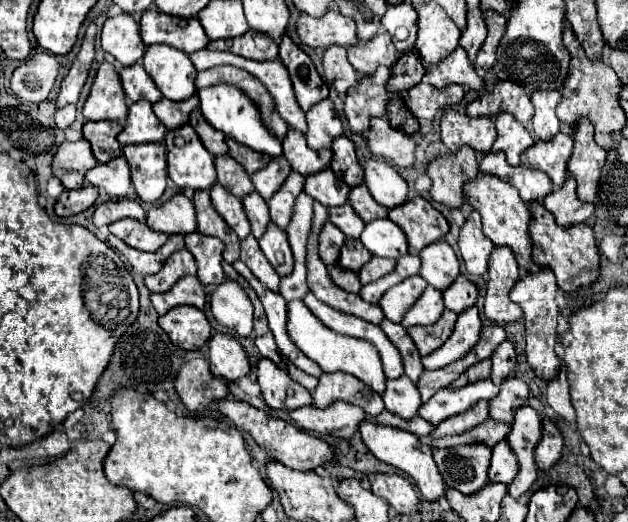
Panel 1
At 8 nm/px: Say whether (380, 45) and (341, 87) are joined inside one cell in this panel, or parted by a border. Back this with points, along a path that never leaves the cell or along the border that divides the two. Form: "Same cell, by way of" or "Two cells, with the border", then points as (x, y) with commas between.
Two cells, with the border (346, 47), (349, 62), (353, 65), (353, 68), (355, 68), (355, 70), (357, 70), (357, 72), (361, 76)

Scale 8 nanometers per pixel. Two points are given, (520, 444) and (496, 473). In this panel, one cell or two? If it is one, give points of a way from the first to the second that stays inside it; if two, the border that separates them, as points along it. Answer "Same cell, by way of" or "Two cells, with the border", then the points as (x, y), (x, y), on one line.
Two cells, with the border (505, 440), (509, 443), (511, 450), (515, 453), (519, 465), (519, 471), (517, 476), (515, 476), (515, 479), (509, 485), (507, 485)

